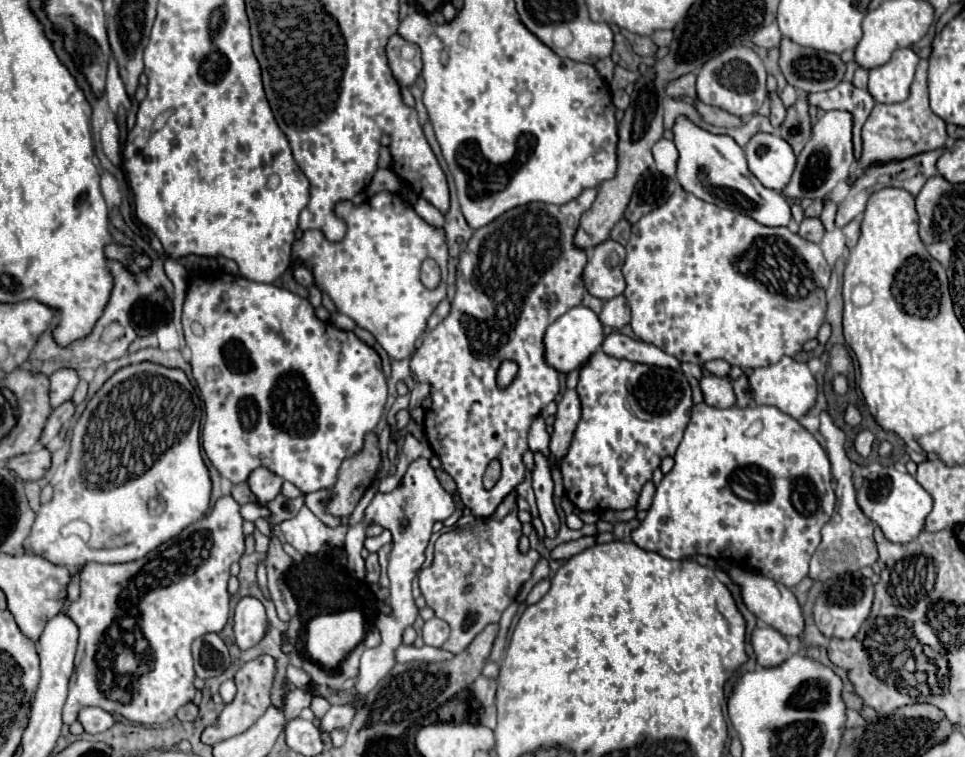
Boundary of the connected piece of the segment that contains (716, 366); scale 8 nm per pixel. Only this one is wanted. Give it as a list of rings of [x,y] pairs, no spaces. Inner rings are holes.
[[[711,360],[703,364],[705,369],[714,375],[723,377],[730,372],[731,366],[725,360]]]

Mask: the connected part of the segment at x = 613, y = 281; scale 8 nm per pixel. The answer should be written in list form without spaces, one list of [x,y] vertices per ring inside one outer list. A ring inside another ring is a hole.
[[[613,239],[595,245],[583,269],[583,285],[597,299],[613,299],[623,293],[625,279],[621,273],[625,247]]]

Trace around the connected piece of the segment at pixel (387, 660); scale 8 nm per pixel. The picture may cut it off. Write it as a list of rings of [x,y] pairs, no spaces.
[[[415,459],[405,477],[403,477],[403,485],[393,489],[391,493],[387,495],[381,495],[377,493],[375,499],[371,501],[371,505],[367,507],[365,511],[365,517],[361,523],[357,525],[351,525],[349,527],[349,533],[363,533],[365,527],[375,521],[379,523],[381,527],[389,529],[393,533],[393,551],[391,551],[391,557],[389,557],[389,579],[391,579],[391,595],[387,599],[387,605],[389,605],[389,613],[379,613],[377,621],[375,621],[375,627],[379,629],[381,633],[381,643],[373,649],[365,649],[363,657],[361,657],[361,673],[359,673],[359,683],[355,685],[355,697],[351,703],[345,703],[345,705],[339,705],[339,707],[331,707],[327,711],[327,715],[321,719],[321,731],[335,731],[335,729],[347,729],[351,725],[351,719],[355,717],[355,711],[357,711],[357,703],[361,699],[365,699],[365,695],[391,671],[391,667],[397,663],[395,661],[395,651],[397,647],[403,643],[403,631],[407,627],[411,627],[419,615],[417,607],[415,607],[415,601],[411,597],[411,579],[419,573],[419,567],[423,565],[423,551],[427,547],[427,541],[431,537],[431,527],[435,521],[445,521],[451,513],[455,511],[455,501],[449,493],[445,493],[445,489],[439,485],[437,477],[435,477],[435,471],[431,469],[429,461],[427,459]]]

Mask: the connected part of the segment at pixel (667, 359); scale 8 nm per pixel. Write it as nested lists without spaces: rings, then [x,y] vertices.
[[[619,331],[605,335],[601,349],[603,349],[603,353],[607,353],[611,357],[627,359],[627,361],[633,361],[633,363],[647,363],[647,365],[671,367],[671,369],[679,367],[679,361],[675,357],[667,355],[665,351],[657,349],[655,345],[643,343],[639,339],[631,339],[627,335],[619,333]]]

